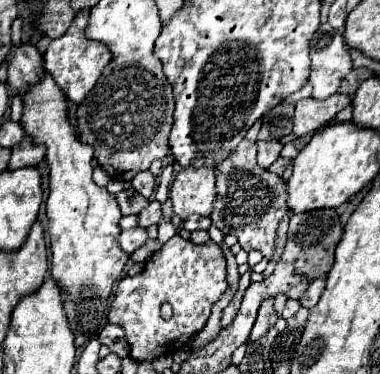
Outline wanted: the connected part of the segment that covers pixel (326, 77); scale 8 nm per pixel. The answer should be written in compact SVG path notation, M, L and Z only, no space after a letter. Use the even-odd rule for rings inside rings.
M321 23L311 43L311 79L313 99L327 99L337 93L341 79L351 71L353 63L345 49L343 35L329 23Z

